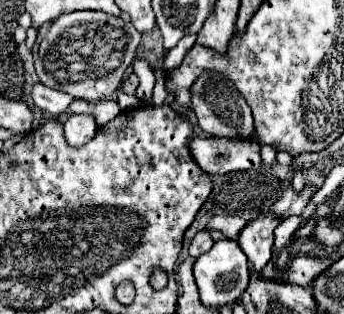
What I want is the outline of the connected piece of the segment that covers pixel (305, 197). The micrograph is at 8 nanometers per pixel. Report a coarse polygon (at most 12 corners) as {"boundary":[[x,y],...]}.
{"boundary":[[289,189],[271,207],[279,219],[301,215],[315,189]]}

